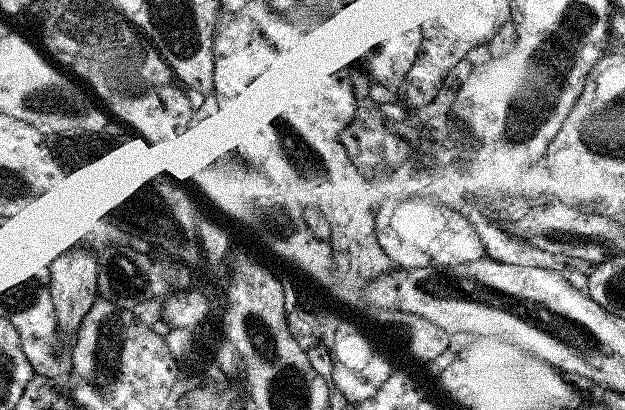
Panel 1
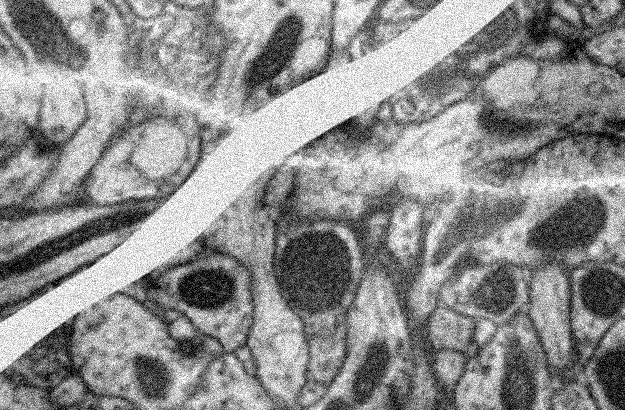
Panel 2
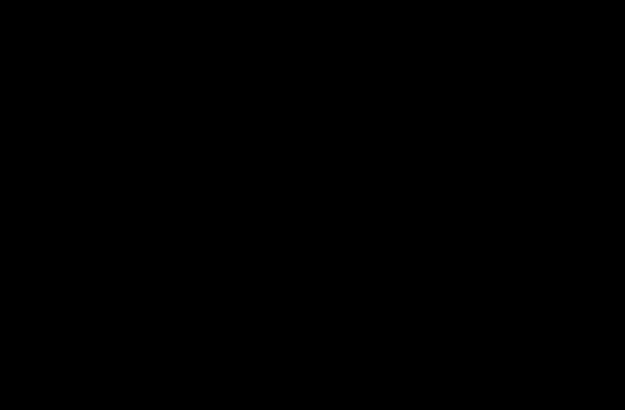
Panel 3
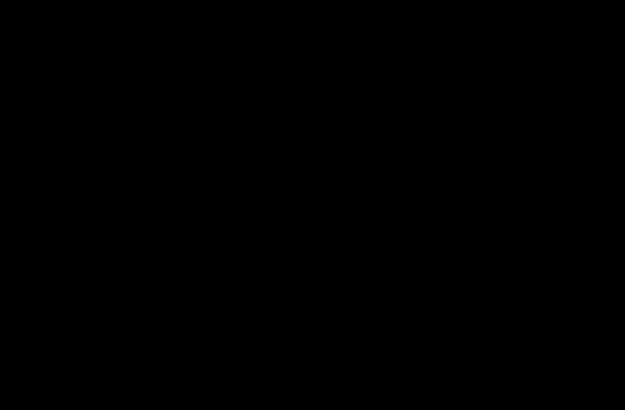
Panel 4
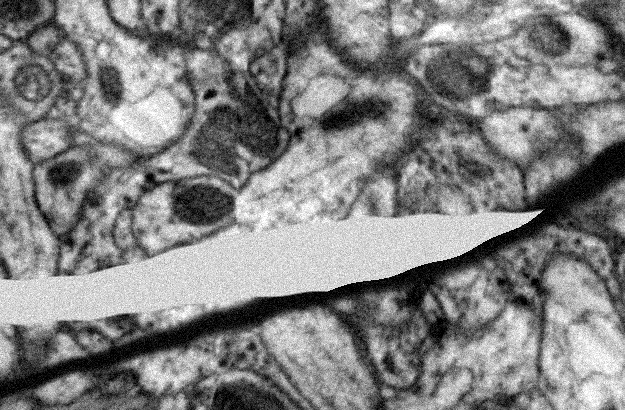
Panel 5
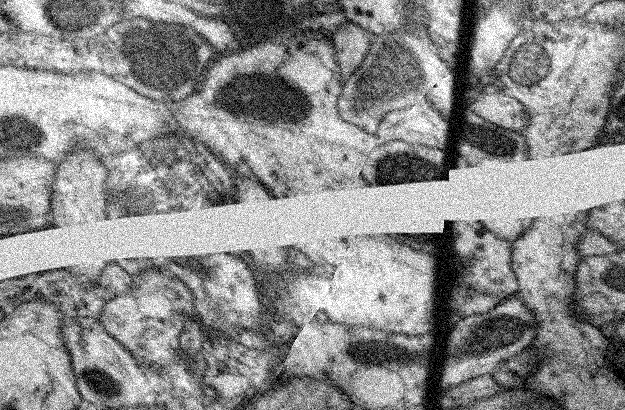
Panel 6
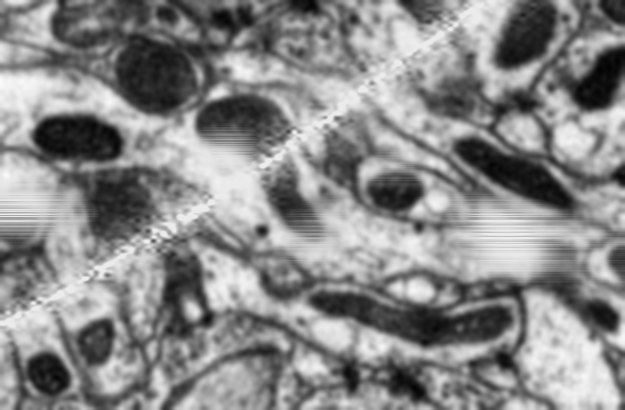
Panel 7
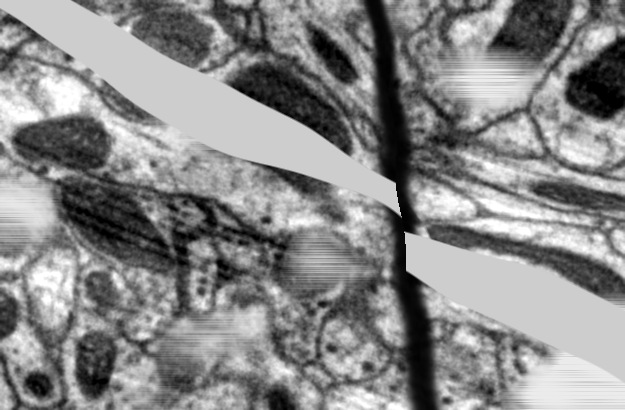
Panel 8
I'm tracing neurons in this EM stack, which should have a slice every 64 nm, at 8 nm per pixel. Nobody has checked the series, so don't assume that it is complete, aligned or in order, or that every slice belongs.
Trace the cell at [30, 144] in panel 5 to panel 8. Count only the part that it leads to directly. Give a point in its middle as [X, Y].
[514, 137]

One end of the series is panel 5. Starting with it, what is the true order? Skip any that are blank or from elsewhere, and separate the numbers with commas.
5, 6, 7, 8, 1, 2

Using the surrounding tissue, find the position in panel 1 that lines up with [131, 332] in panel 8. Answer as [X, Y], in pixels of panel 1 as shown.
[147, 309]

